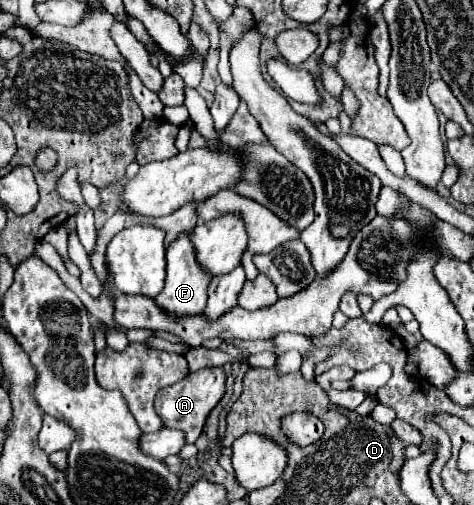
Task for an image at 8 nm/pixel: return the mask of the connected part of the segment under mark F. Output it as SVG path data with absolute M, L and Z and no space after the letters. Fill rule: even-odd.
M182 234L176 242L170 244L166 252L166 282L162 294L154 298L156 306L174 318L202 314L206 308L206 288L210 284L210 276L200 268L194 256L194 246L190 242L190 234Z

